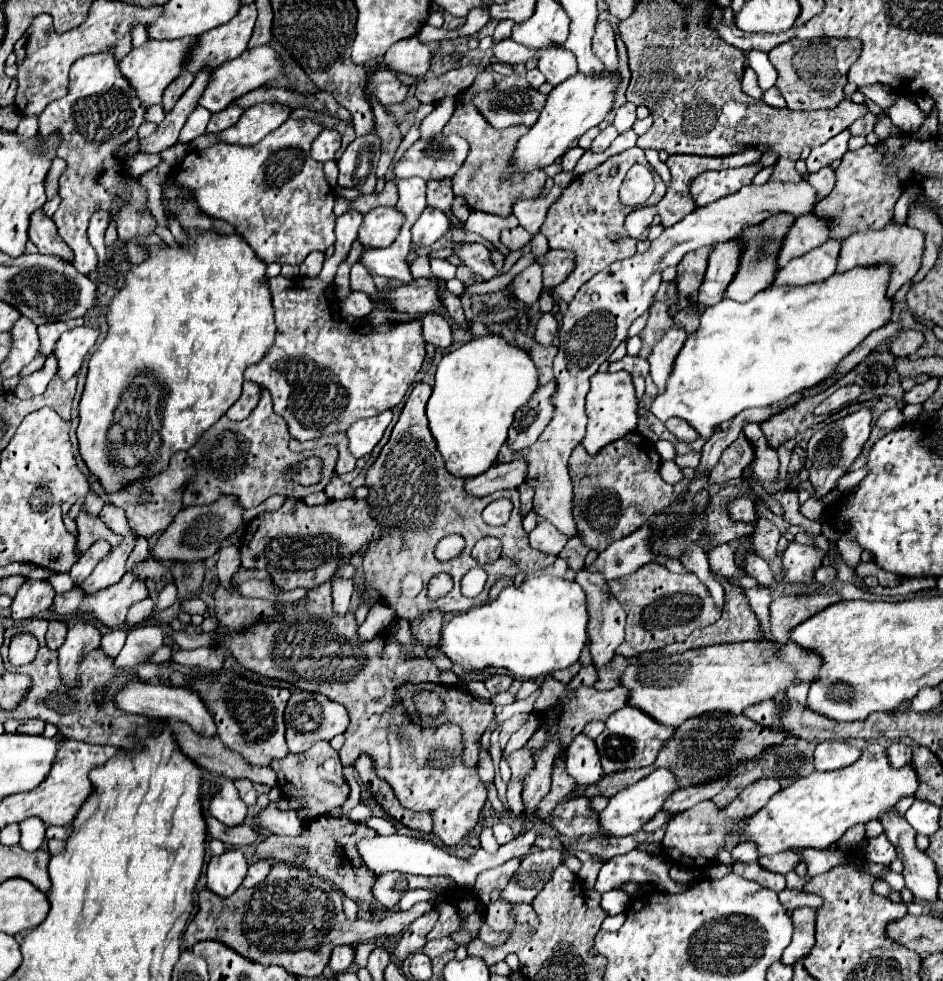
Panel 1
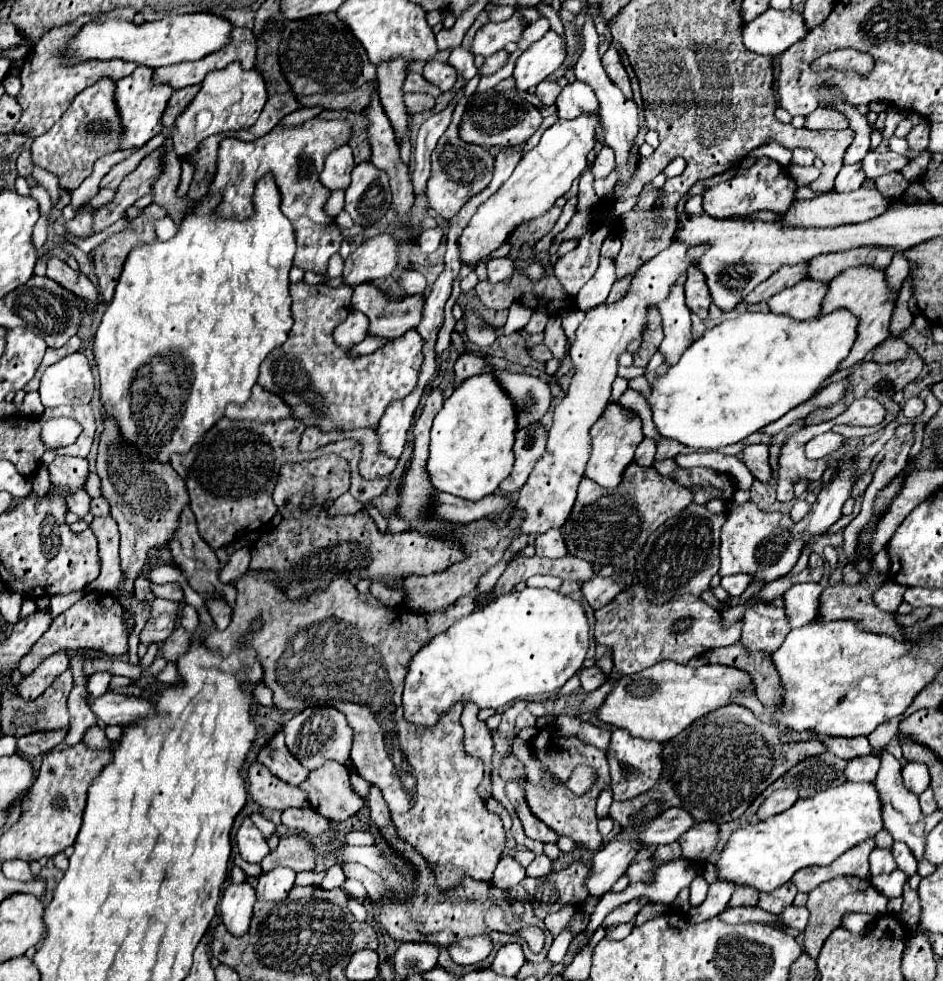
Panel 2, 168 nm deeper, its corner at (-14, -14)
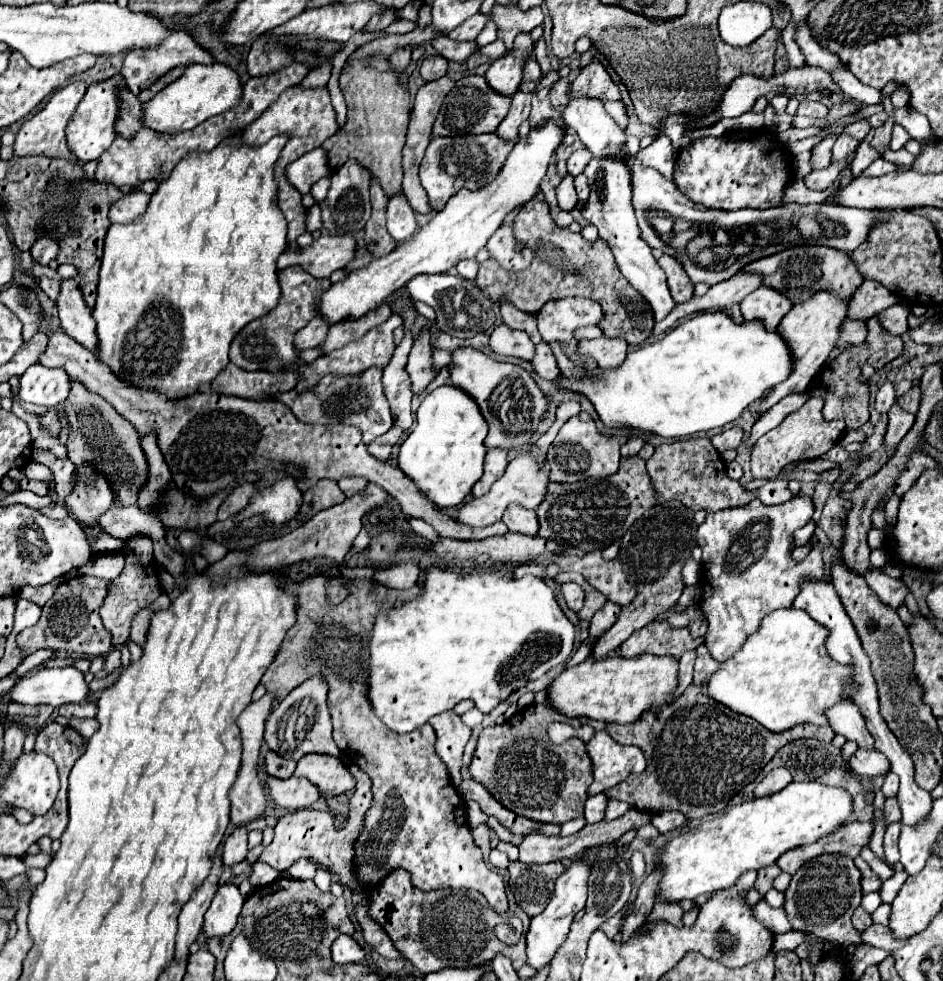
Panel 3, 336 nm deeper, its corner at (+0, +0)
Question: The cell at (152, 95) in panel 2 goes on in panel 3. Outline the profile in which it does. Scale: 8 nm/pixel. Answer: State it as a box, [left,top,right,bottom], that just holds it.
[65,76,121,162]

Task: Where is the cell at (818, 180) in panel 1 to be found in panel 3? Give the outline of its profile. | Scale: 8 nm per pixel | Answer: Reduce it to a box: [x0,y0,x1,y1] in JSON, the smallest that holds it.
[833,134,857,162]

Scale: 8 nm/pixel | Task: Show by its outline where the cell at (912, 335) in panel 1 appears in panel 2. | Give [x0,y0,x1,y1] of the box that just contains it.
[875,338,911,364]

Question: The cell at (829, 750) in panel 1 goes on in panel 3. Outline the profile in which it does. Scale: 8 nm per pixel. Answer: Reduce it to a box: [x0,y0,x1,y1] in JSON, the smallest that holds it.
[851,748,891,776]

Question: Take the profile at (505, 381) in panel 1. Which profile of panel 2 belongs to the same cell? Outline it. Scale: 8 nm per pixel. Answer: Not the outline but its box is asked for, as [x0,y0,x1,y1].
[427,372,517,500]

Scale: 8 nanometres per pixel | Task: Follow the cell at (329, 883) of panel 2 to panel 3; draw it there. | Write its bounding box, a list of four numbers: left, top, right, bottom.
[287,858,317,880]

